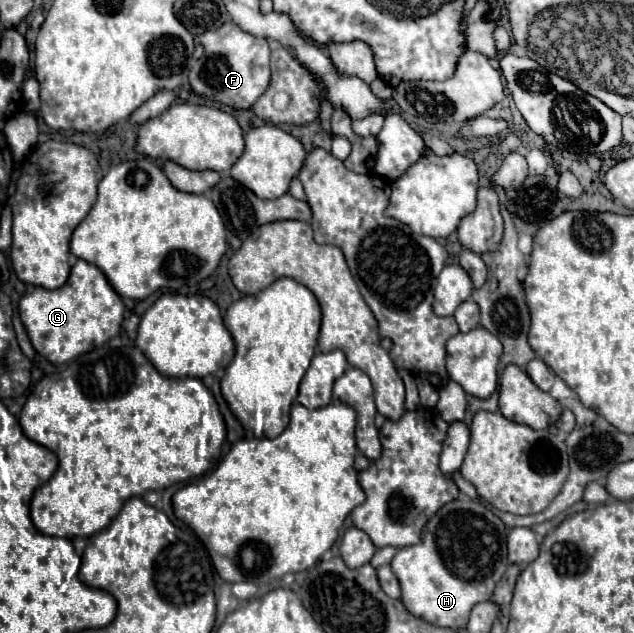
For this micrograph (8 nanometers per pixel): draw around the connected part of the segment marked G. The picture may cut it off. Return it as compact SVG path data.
M85 260L75 262L65 286L57 290L35 288L19 300L19 316L33 348L53 364L65 364L117 336L121 332L123 310L125 306L105 274Z

